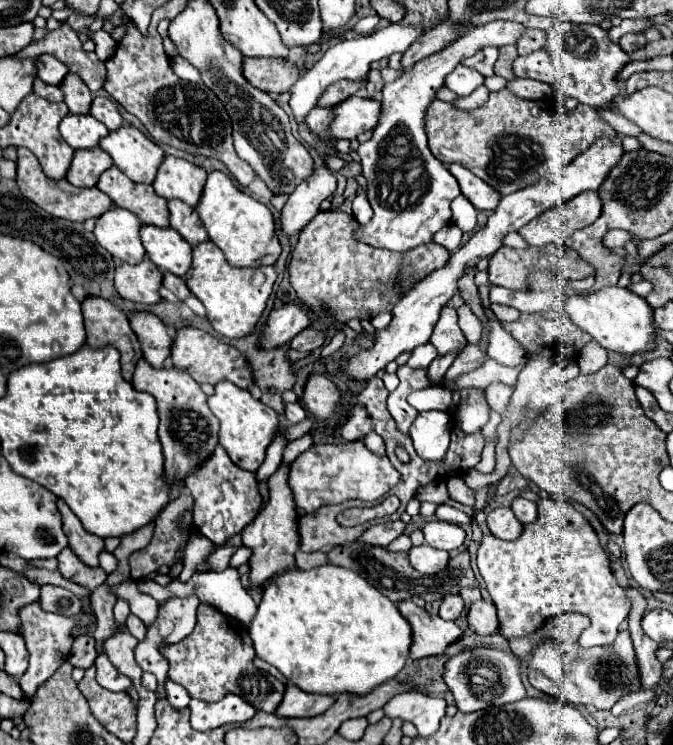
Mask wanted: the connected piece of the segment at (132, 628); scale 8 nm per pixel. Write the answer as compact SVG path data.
M130 614L128 616L128 620L126 623L127 630L137 638L137 640L143 640L145 638L145 632L147 632L147 626L137 618L137 616L134 616L133 614Z

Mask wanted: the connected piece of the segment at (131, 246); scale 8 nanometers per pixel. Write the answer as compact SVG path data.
M113 208L107 216L101 216L95 224L97 242L115 258L127 264L139 264L145 258L141 244L141 220L123 208Z

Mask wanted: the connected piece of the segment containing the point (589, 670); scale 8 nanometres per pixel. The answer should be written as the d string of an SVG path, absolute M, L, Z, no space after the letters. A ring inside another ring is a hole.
M619 630L617 638L609 646L595 646L595 648L583 650L583 668L585 670L575 670L575 674L569 672L567 678L563 678L563 680L551 680L551 678L543 676L541 672L531 672L529 682L537 690L541 690L549 696L555 696L563 702L591 704L597 710L611 710L613 704L619 702L623 696L643 690L629 630Z

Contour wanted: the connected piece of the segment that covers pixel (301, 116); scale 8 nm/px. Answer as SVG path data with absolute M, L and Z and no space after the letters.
M389 24L385 28L375 30L371 36L359 36L359 38L349 38L343 40L335 46L331 46L323 58L307 72L303 72L299 76L299 80L293 84L291 88L291 112L297 124L305 122L305 116L311 112L311 108L315 108L319 96L323 94L323 90L337 82L337 80L351 80L351 82L367 82L367 74L369 74L369 66L381 58L387 58L395 52L407 52L407 48L425 32L425 28L415 28L415 26L405 26L405 24Z

